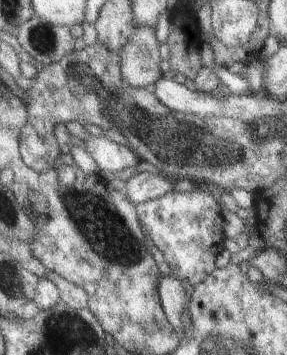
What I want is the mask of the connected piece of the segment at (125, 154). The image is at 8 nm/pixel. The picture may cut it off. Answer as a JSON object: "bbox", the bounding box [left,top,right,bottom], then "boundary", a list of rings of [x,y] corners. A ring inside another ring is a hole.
{"bbox":[84,134,140,171],"boundary":[[[90,134],[84,141],[84,150],[98,164],[99,170],[122,171],[140,162],[139,157],[127,146]]]}

